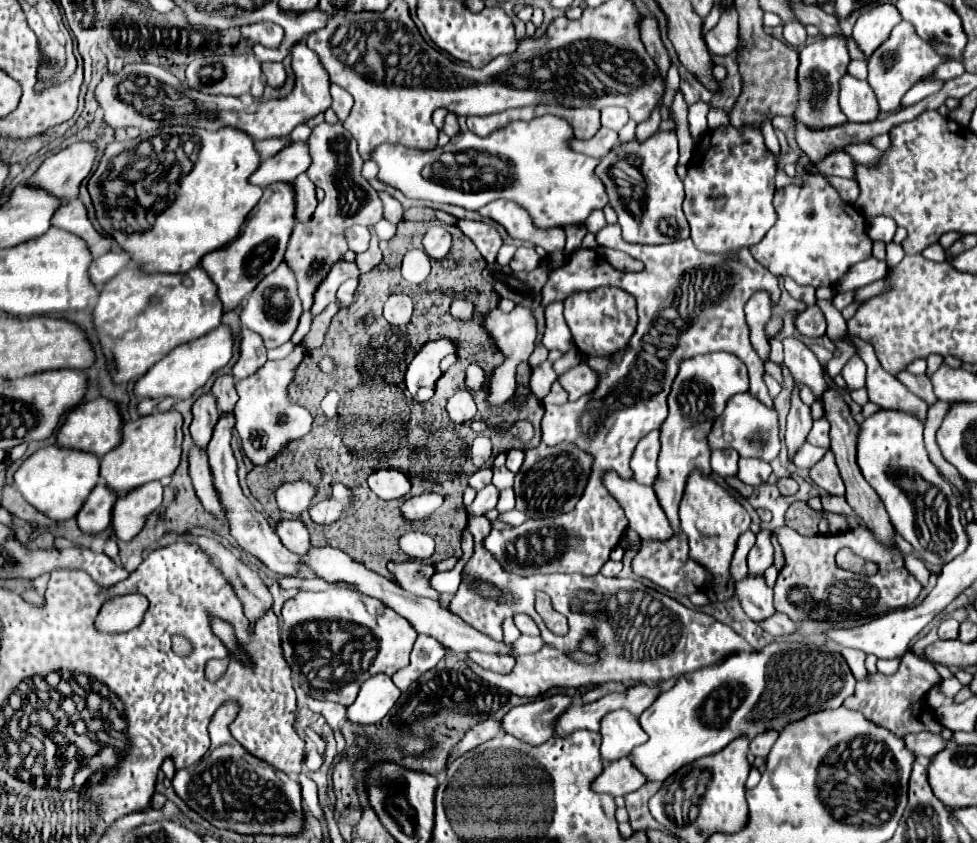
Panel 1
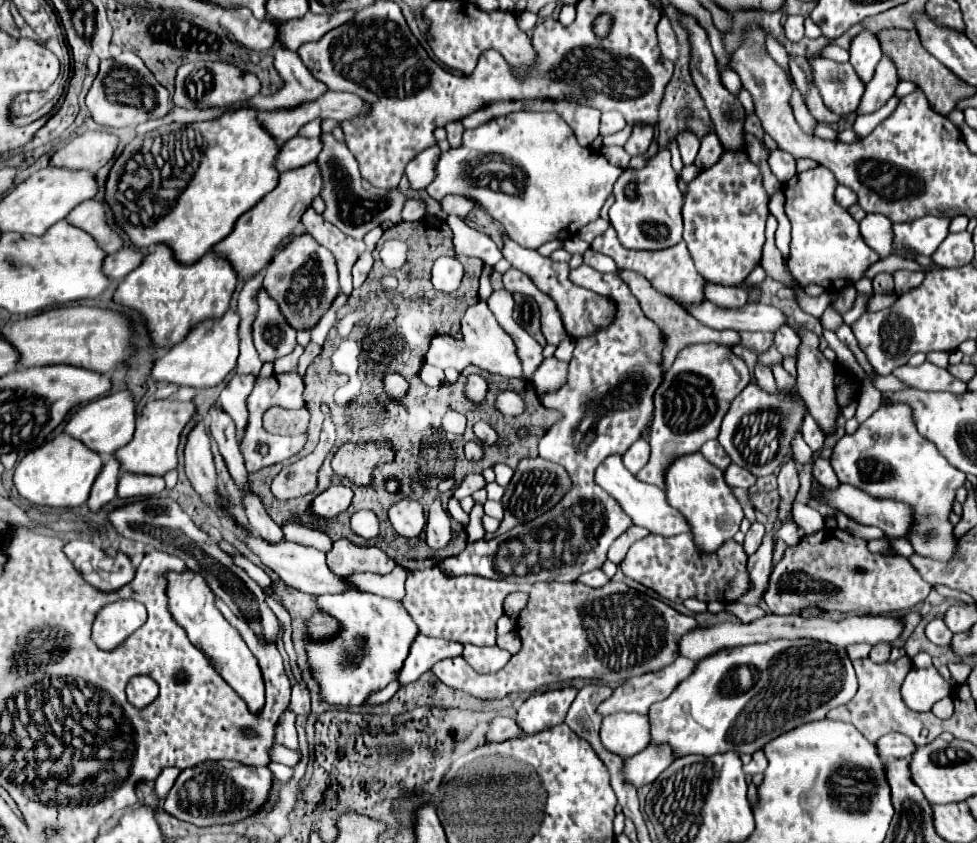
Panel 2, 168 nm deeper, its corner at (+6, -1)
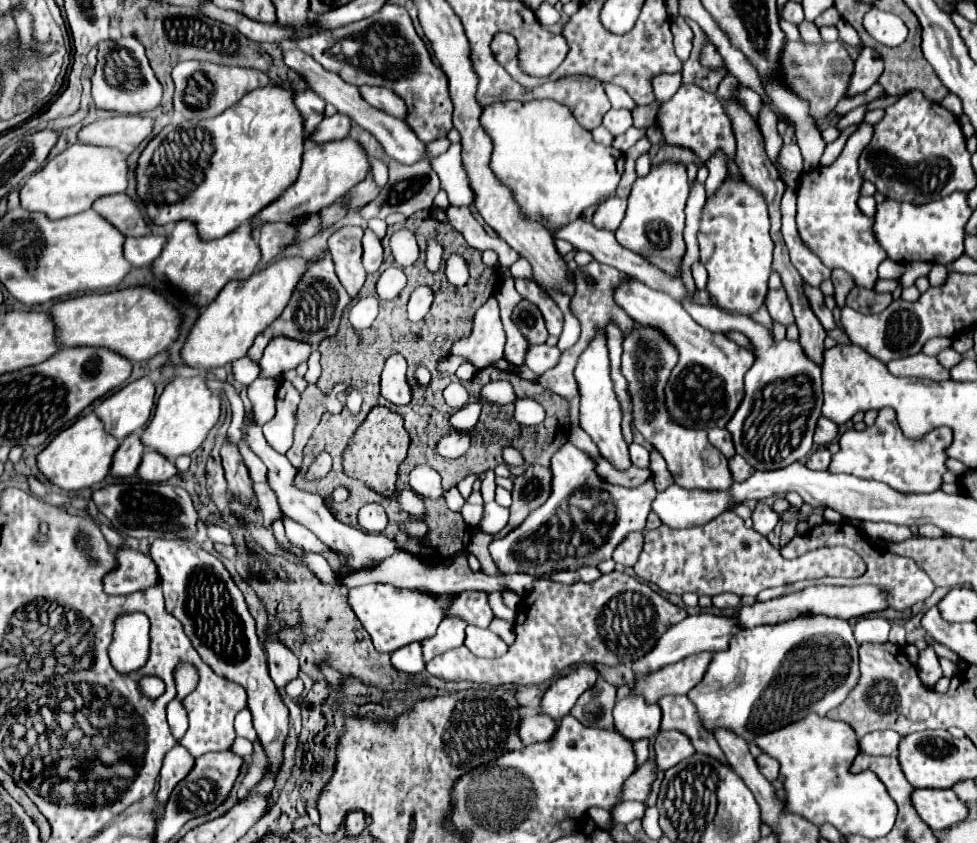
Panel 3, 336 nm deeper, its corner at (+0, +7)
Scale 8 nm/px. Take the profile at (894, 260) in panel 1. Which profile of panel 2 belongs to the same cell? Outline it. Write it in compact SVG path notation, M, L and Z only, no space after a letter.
M898 269L892 273L894 277L894 285L896 285L896 293L900 295L900 291L908 291L912 287L916 287L925 277L924 271L908 271L908 269Z

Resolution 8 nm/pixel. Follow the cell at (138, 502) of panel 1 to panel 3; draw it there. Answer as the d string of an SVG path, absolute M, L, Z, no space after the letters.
M146 451L142 457L142 463L138 467L138 475L142 481L148 483L162 483L172 479L178 473L172 459L164 459L158 451Z

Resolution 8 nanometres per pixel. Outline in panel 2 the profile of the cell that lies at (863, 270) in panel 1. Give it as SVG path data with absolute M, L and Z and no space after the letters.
M890 255L888 256L888 259L880 259L878 263L870 265L870 271L866 271L866 277L868 277L868 279L872 279L872 277L874 277L876 273L880 273L880 271L887 271L889 273L893 273L898 269L928 272L933 271L935 269L942 269L942 267L937 264L932 264L929 267L923 267L916 261L904 260L895 255Z

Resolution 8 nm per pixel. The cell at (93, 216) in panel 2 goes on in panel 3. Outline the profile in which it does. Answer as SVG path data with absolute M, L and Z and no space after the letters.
M124 193L100 197L92 209L116 225L126 237L140 237L150 233L150 223L142 217L136 201Z

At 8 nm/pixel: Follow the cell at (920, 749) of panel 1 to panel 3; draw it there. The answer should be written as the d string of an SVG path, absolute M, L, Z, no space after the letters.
M872 731L860 739L858 751L866 755L884 755L884 757L896 755L900 739L902 737L896 731Z

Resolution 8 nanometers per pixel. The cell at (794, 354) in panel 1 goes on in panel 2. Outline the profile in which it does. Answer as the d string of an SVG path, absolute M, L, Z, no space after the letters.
M782 327L776 333L776 349L780 351L782 357L796 357L798 347L800 347L800 337L792 327Z

